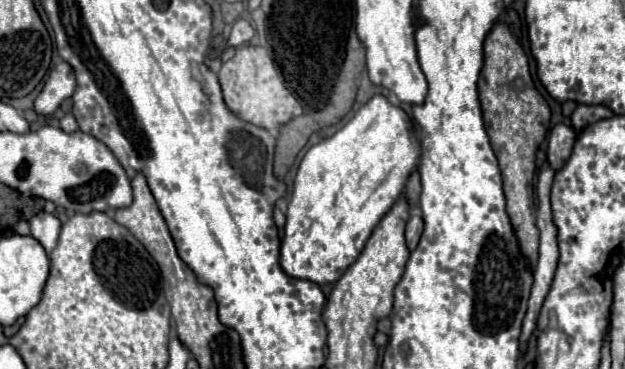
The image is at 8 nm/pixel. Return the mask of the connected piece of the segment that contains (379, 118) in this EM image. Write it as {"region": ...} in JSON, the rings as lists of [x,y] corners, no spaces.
{"region":[[[375,95],[363,105],[355,117],[341,127],[333,137],[313,145],[295,175],[293,195],[287,207],[285,237],[281,243],[281,267],[289,277],[307,279],[317,285],[335,283],[345,269],[359,257],[365,241],[375,225],[391,209],[391,205],[403,193],[405,181],[419,165],[419,139],[409,115],[391,105],[387,97]]]}

